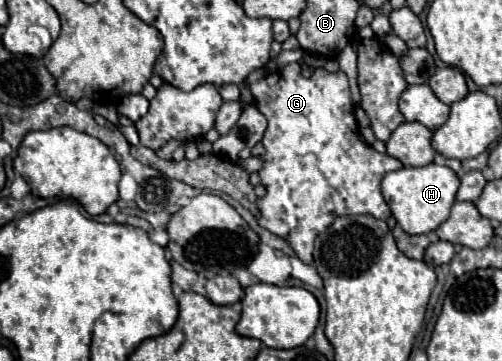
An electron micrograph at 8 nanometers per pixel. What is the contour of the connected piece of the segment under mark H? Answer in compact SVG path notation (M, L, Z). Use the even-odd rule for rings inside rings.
M427 164L421 168L401 168L385 174L381 180L381 192L391 208L393 218L407 234L427 234L447 220L459 188L457 174L445 164Z

